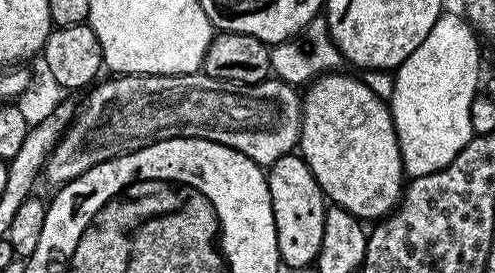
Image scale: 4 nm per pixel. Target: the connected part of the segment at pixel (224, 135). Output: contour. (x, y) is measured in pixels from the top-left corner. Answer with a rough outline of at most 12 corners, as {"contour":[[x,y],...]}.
{"contour":[[99,80],[45,158],[67,185],[173,137],[268,167],[295,152],[287,81]]}

